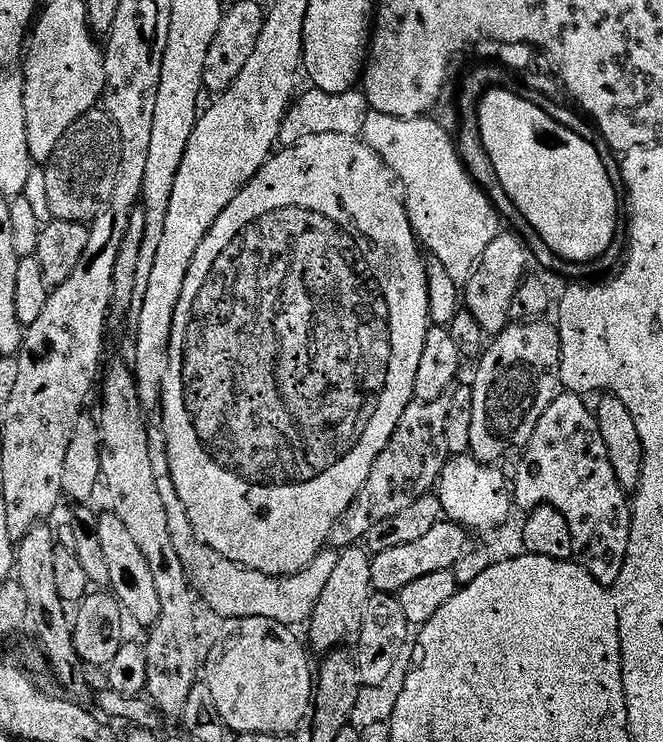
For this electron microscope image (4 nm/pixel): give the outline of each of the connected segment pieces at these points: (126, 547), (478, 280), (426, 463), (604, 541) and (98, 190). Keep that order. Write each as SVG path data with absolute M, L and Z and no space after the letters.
M111 510L105 511L105 516L98 519L98 542L106 558L110 574L107 587L111 595L116 597L120 607L124 609L125 617L136 624L141 624L144 630L151 630L158 622L158 614L162 612L159 605L158 589L146 562L142 550L134 543L134 537L129 534L127 527Z
M498 235L494 242L490 242L490 246L486 246L486 254L476 265L467 284L463 285L462 300L467 312L478 318L478 326L482 326L482 330L489 337L497 336L512 320L510 306L514 306L514 294L518 294L518 286L529 275L528 260L530 264L528 246L519 236Z
M443 396L434 402L413 399L406 406L390 442L382 454L378 454L370 470L370 478L366 478L354 502L350 502L346 514L334 522L328 535L328 544L333 549L343 550L359 545L370 534L370 530L378 526L378 522L406 510L406 506L418 502L418 498L429 495L439 485L444 464L450 458L446 446L446 418L451 405L451 399Z
M561 391L546 406L546 414L538 418L534 434L523 447L521 465L514 481L514 504L517 509L525 508L532 513L536 508L548 505L561 512L566 518L573 536L575 559L589 574L605 586L614 586L622 566L626 566L626 550L630 546L630 526L632 525L632 506L626 489L618 482L614 466L610 466L610 454L606 454L606 442L602 442L602 430L598 430L596 413L583 395Z
M93 110L78 118L78 122L62 134L62 142L54 146L54 154L42 168L47 215L53 220L79 224L95 220L114 194L121 162L122 134L118 134L114 118L103 110Z

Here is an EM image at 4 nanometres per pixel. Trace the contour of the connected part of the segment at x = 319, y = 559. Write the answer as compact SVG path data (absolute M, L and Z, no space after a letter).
M149 427L148 441L154 482L158 486L158 495L162 497L162 503L166 505L166 522L170 526L170 538L174 538L174 550L178 550L178 558L182 558L182 566L199 599L201 596L208 603L209 610L224 620L270 618L274 622L282 622L289 626L307 625L314 614L314 606L318 606L318 598L322 598L322 590L326 590L330 578L334 575L334 566L338 566L340 552L336 550L319 552L314 562L310 562L310 566L289 576L262 574L258 570L250 570L222 558L222 554L198 542L194 526L186 514L186 506L182 506L182 498L178 498L178 490L170 474L168 447L163 427Z

